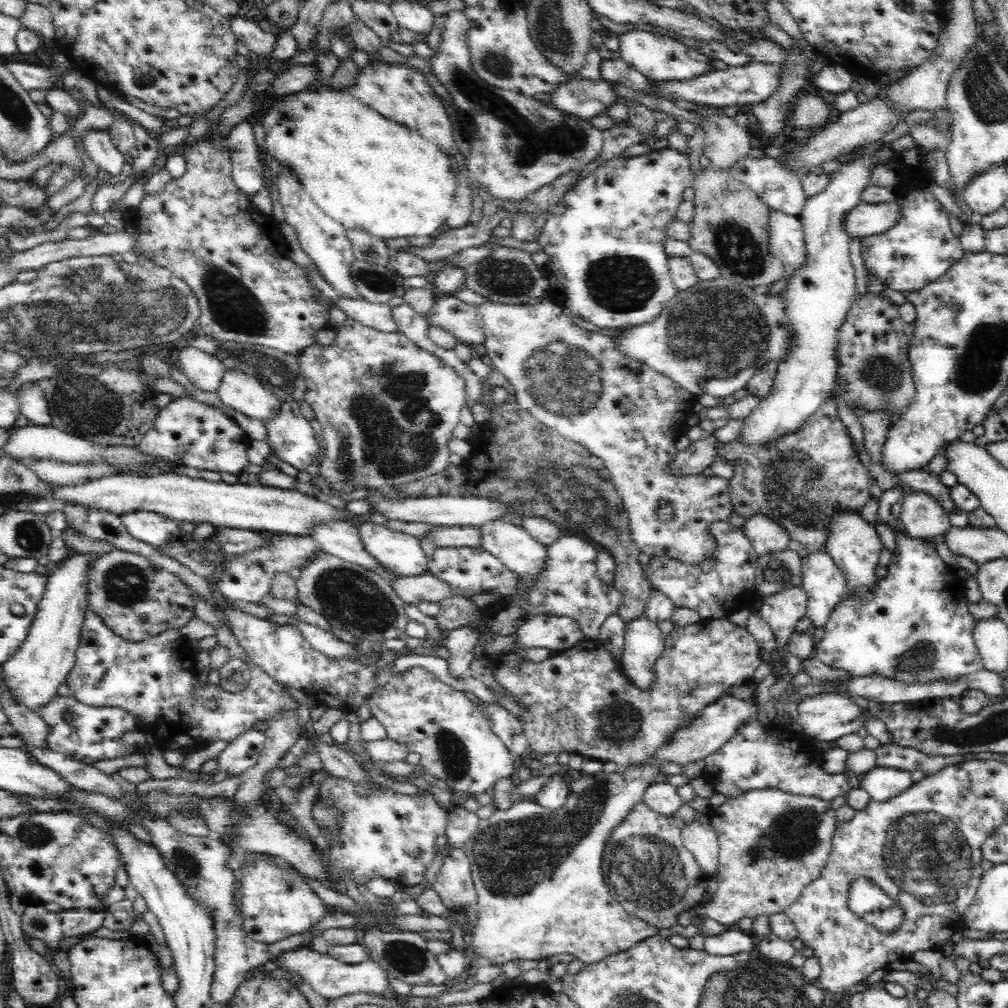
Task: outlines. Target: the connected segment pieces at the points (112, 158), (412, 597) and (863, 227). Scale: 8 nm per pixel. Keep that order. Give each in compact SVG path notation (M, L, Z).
M90 130L86 132L84 150L95 166L108 172L111 177L122 174L122 168L127 162L122 152L114 147L108 131Z
M429 572L421 576L396 577L390 581L390 587L404 605L420 605L421 602L437 602L450 596L456 596L442 581Z
M897 200L882 204L862 202L849 213L844 225L850 233L850 238L869 237L884 234L904 218L903 208Z

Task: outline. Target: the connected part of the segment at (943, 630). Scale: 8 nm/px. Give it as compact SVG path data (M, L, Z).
M900 517L892 518L892 534L894 535L893 544L896 546L894 552L892 553L892 560L888 564L888 573L886 578L882 579L875 591L876 599L872 602L851 602L851 600L841 600L837 608L832 612L829 622L826 622L824 627L824 636L814 644L814 650L816 658L822 661L824 664L834 667L837 669L844 669L853 674L856 677L865 677L866 675L880 674L885 676L885 678L892 678L893 680L898 680L899 682L906 682L907 684L922 684L922 682L932 682L932 680L956 680L960 679L962 676L978 672L979 670L984 669L984 665L974 644L972 638L972 628L976 624L976 620L970 615L968 609L966 609L966 586L964 576L959 577L957 574L954 574L952 567L948 566L936 552L936 542L926 542L919 538L910 537L908 530L906 532L906 525L902 522Z

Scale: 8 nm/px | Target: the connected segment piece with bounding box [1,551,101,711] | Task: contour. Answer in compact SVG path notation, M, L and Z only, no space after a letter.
M71 551L64 560L49 568L44 594L38 601L38 610L36 610L36 616L34 616L27 637L18 647L18 650L1 664L1 675L5 676L15 698L34 711L38 711L43 704L57 696L58 686L65 682L68 673L76 662L76 652L80 646L80 633L85 626L86 614L90 607L88 600L91 596L91 574L89 573L100 558L101 556L93 556L93 554L80 554L78 551Z

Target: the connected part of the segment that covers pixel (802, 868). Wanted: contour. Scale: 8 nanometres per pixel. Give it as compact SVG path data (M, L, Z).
M752 789L736 798L729 798L720 806L711 809L709 815L710 822L716 832L719 842L719 862L718 870L715 874L715 879L718 880L718 888L710 899L706 900L699 907L692 908L690 912L684 912L684 914L678 914L678 922L680 926L688 926L692 922L693 918L702 915L709 919L714 919L725 928L733 928L737 924L738 920L744 917L753 919L755 916L766 915L771 917L772 915L781 913L787 906L790 906L790 903L798 900L801 890L806 885L819 877L822 869L826 866L826 861L831 851L832 838L834 837L838 826L838 823L836 822L836 809L832 808L830 801L823 801L818 797L794 796L793 794L782 792L781 790L770 789Z

